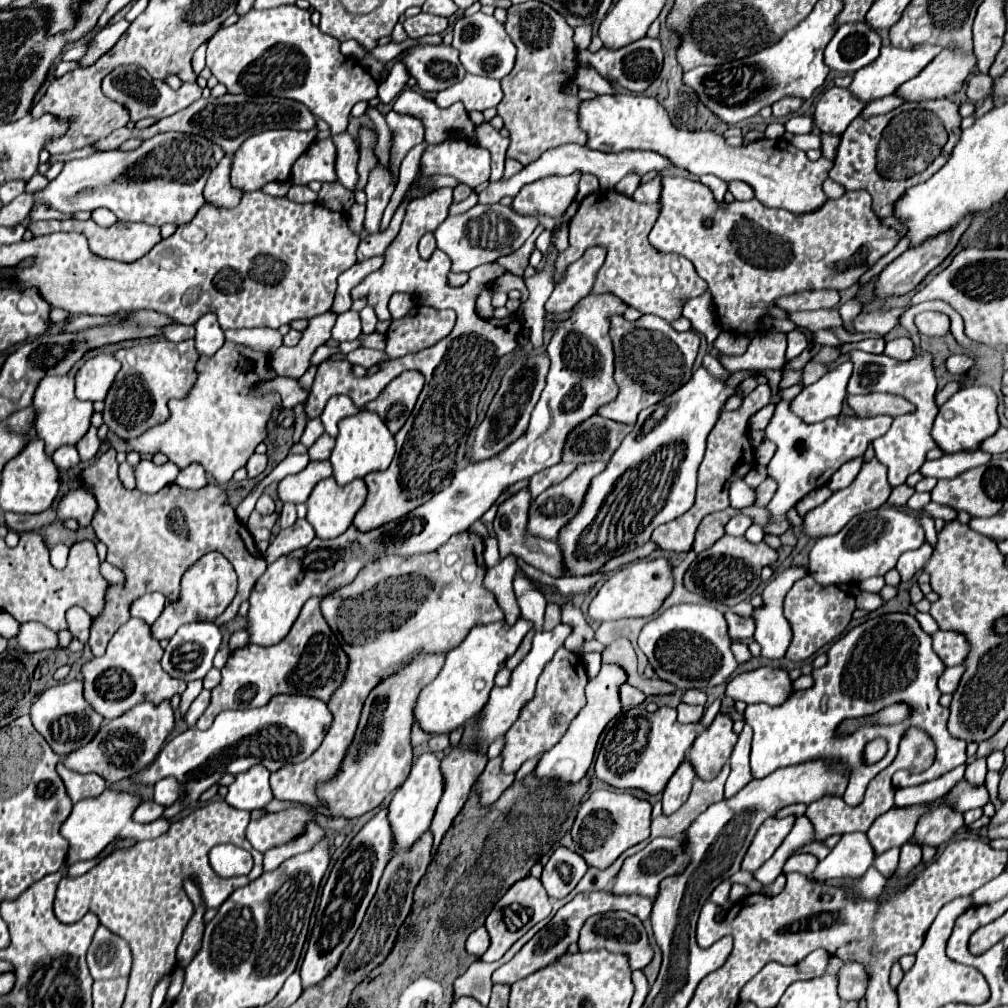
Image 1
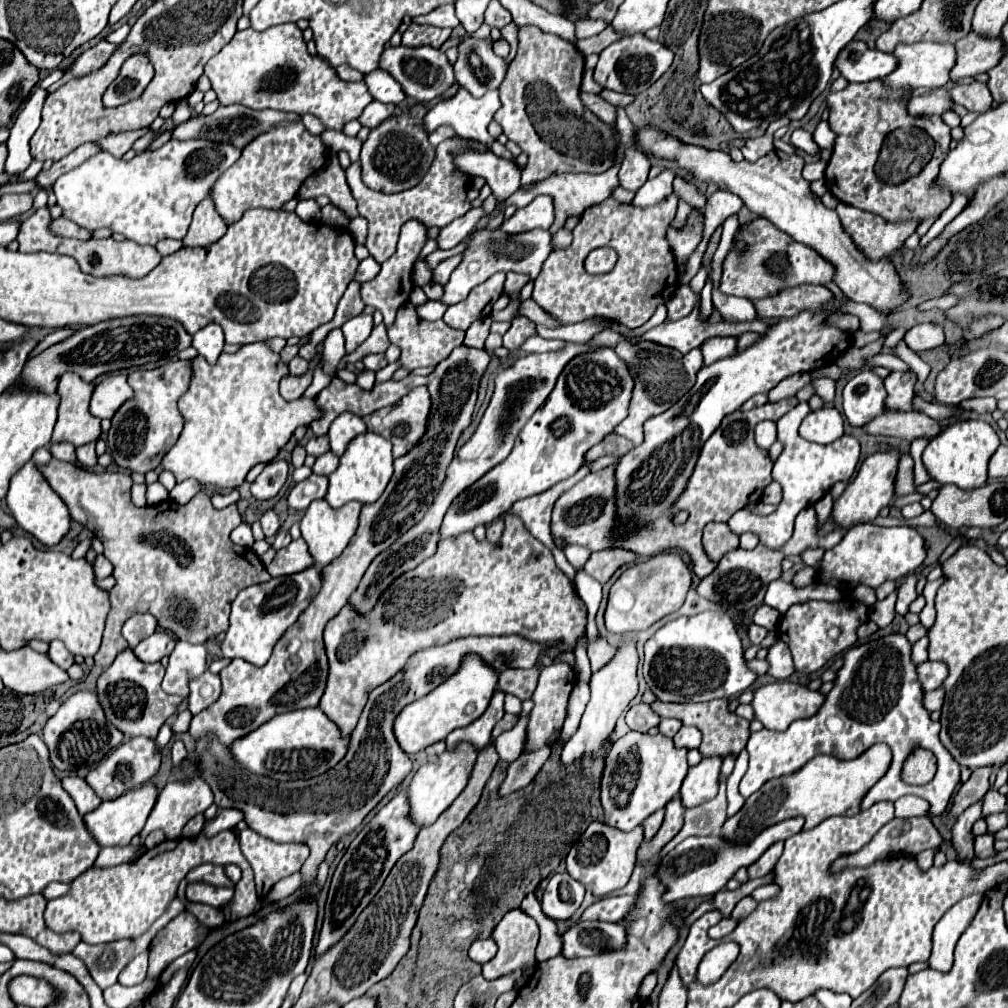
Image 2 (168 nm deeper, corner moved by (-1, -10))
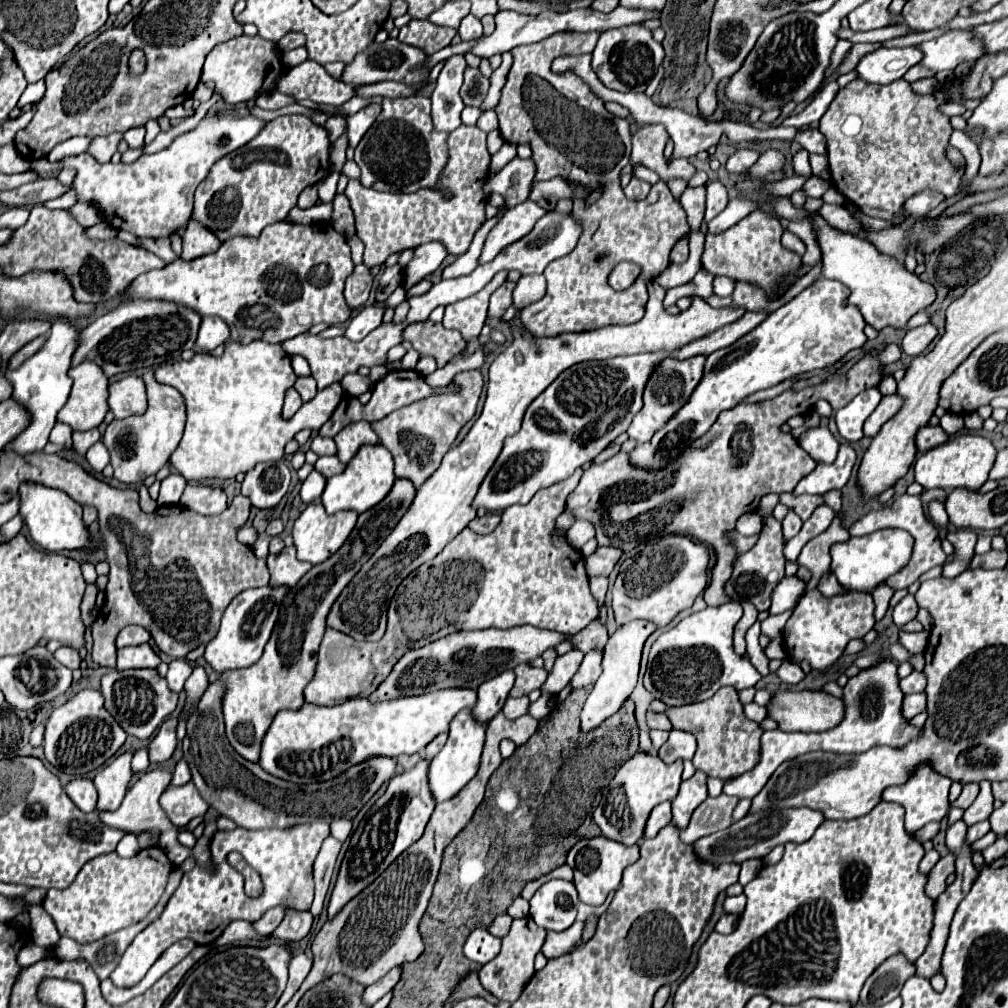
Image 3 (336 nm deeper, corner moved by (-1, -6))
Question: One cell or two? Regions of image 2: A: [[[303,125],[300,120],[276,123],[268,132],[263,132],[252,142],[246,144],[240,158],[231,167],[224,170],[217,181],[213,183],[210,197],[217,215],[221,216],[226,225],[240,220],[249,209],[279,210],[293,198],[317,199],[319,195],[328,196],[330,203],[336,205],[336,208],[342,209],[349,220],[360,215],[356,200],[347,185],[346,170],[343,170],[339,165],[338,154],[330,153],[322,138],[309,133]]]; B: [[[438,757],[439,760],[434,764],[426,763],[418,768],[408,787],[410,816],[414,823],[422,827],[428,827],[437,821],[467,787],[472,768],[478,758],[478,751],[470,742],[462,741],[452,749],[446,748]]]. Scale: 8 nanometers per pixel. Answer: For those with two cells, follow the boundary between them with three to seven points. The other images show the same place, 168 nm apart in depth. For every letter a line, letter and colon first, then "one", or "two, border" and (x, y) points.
A: two, border (330, 153), (324, 165), (300, 186), (296, 196)
B: one

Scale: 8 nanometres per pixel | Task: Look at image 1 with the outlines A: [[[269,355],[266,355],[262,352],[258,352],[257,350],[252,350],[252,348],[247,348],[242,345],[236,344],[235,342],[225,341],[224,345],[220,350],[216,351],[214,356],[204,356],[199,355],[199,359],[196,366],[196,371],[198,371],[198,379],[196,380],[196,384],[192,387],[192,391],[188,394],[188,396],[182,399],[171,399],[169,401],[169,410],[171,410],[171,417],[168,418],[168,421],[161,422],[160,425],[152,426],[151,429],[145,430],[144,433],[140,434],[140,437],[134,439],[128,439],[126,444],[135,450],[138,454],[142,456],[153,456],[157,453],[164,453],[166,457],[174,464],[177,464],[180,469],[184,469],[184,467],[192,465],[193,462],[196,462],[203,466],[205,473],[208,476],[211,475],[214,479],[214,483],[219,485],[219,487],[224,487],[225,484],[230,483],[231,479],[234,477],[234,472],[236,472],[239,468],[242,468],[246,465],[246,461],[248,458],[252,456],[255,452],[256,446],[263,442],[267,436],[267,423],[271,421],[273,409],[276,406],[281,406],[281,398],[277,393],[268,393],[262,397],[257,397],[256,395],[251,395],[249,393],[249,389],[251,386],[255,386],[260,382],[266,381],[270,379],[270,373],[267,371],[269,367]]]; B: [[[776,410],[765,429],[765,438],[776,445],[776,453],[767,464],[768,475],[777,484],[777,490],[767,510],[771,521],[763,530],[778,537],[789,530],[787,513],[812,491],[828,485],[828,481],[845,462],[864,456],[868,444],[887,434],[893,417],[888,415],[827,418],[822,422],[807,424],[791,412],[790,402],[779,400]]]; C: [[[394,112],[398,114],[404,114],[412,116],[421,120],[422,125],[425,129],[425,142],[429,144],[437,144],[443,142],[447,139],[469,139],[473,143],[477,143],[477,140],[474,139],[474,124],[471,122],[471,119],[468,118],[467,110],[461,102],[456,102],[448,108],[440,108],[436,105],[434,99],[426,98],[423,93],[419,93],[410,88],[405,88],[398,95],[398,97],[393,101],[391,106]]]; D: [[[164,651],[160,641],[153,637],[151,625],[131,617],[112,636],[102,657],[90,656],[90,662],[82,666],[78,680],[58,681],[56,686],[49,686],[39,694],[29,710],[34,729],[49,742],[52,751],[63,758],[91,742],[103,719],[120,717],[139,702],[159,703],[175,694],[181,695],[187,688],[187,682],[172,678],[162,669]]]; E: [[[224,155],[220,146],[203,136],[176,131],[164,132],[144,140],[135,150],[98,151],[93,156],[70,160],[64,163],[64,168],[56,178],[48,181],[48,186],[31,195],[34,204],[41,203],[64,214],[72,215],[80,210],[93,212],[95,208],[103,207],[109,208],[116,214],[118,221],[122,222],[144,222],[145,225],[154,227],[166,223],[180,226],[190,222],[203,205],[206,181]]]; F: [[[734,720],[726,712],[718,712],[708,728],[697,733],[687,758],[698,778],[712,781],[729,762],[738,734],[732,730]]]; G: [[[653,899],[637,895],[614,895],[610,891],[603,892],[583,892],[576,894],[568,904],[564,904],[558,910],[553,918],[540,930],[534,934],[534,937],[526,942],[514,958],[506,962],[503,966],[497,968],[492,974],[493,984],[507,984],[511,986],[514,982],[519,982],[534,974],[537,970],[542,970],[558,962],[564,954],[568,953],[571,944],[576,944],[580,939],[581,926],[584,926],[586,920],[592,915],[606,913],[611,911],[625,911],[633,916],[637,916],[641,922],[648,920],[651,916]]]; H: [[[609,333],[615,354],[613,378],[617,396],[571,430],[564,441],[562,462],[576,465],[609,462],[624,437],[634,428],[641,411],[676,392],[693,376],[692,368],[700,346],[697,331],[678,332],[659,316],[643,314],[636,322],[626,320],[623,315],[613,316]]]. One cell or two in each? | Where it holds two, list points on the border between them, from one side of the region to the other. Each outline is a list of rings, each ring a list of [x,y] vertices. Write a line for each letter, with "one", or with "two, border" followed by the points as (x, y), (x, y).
A: one
B: one
C: one
D: two, border (81, 677), (83, 698), (103, 718)
E: one
F: one
G: one
H: two, border (597, 413), (604, 417), (633, 425)

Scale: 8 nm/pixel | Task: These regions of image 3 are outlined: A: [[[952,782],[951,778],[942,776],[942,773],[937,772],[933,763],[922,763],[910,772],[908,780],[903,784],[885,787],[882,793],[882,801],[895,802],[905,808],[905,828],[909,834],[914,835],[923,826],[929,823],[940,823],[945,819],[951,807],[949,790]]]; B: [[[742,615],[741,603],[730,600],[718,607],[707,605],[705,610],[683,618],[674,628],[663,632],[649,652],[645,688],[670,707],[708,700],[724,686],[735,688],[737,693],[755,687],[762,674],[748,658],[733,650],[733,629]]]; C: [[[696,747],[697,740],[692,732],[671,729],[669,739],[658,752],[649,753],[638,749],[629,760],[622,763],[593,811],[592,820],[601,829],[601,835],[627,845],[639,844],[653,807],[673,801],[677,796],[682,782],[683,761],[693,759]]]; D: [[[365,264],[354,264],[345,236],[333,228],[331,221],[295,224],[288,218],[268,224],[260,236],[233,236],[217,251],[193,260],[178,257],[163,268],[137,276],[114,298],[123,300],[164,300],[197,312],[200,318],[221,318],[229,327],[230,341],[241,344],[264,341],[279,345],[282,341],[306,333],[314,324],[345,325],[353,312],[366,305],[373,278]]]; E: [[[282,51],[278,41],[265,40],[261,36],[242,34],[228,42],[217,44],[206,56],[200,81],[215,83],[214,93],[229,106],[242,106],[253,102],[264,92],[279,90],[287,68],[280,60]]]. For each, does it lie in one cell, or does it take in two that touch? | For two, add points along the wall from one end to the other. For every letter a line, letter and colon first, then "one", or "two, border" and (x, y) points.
A: one
B: one
C: two, border (657, 752), (667, 763), (677, 758), (683, 760)
D: two, border (356, 264), (345, 278), (343, 287), (345, 302), (353, 311)
E: one

